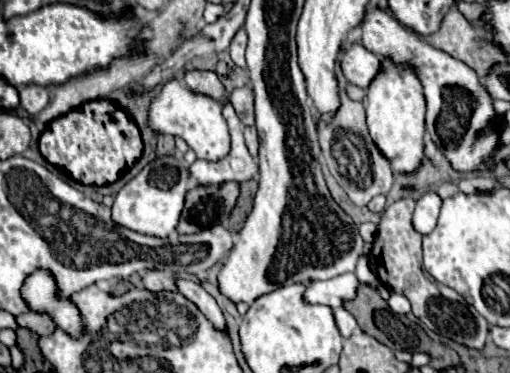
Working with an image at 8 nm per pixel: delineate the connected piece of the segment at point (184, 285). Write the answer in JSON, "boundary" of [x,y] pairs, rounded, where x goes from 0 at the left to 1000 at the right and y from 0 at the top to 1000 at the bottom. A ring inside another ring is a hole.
{"boundary":[[[345,745],[345,777],[349,777],[353,788],[361,788],[373,810],[380,810],[380,815],[396,831],[396,842],[404,842],[404,853],[412,853],[412,863],[420,863],[420,874],[427,874],[427,885],[439,885],[439,879],[443,879],[443,863],[439,863],[439,847],[435,847],[431,820],[427,820],[424,804],[396,772],[392,756]]]}

